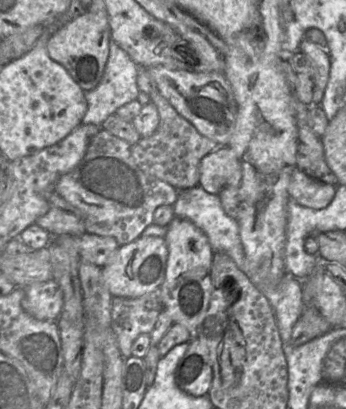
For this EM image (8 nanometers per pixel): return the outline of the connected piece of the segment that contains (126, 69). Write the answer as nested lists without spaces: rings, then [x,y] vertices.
[[[111,41],[108,60],[100,82],[94,89],[84,93],[87,102],[87,110],[81,123],[100,126],[106,118],[115,115],[118,108],[131,101],[141,100],[143,104],[148,103],[148,96],[141,95],[137,86],[137,78],[140,71],[141,68],[131,60],[128,54],[114,41]]]

